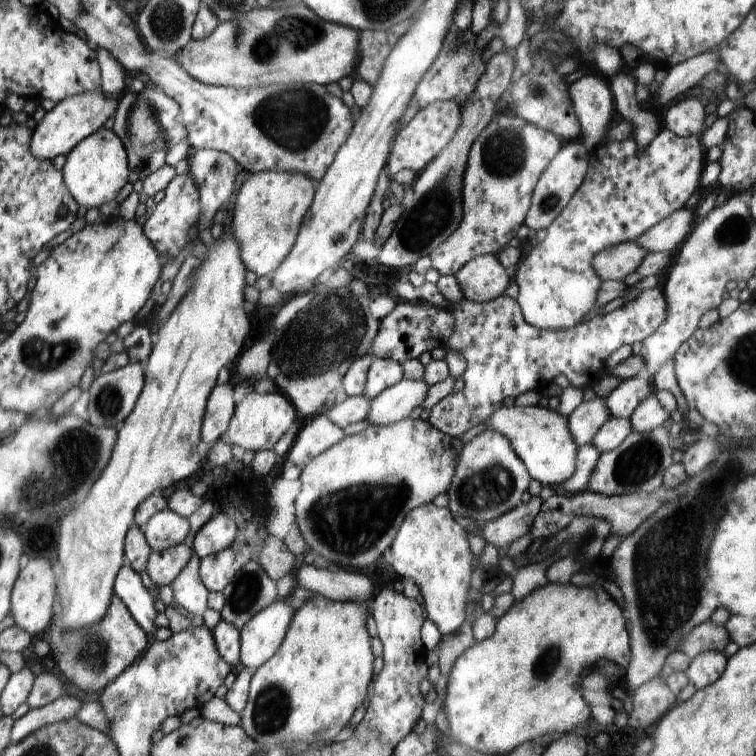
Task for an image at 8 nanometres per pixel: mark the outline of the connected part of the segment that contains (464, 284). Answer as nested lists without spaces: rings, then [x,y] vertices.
[[[480,255],[468,261],[455,277],[464,298],[475,303],[494,301],[496,297],[504,295],[510,284],[503,263],[494,255]]]

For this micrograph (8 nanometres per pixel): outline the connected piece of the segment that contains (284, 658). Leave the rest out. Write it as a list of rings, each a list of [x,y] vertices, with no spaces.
[[[315,595],[308,599],[305,603],[297,604],[293,620],[287,630],[287,636],[283,640],[283,644],[279,646],[279,650],[270,661],[266,661],[262,668],[256,669],[256,678],[252,681],[252,698],[247,698],[248,706],[244,707],[241,712],[241,724],[248,736],[251,736],[263,749],[272,749],[283,743],[307,742],[310,746],[315,744],[332,744],[332,740],[336,738],[336,734],[351,722],[352,714],[366,700],[366,692],[369,692],[368,686],[372,682],[374,676],[374,653],[372,652],[370,634],[366,630],[366,616],[360,612],[360,605],[354,601],[332,601],[322,595]]]

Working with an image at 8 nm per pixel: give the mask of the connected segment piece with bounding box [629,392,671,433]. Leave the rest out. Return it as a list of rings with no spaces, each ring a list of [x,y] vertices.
[[[655,392],[650,393],[648,398],[645,398],[637,409],[630,416],[629,421],[634,431],[639,433],[649,433],[654,429],[662,427],[662,424],[671,415],[667,413],[660,405]]]

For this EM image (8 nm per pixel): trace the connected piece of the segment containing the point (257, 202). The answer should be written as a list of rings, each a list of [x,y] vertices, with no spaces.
[[[294,171],[252,173],[240,186],[230,229],[231,236],[239,244],[240,256],[250,272],[258,277],[272,276],[288,256],[317,186],[307,175]]]

